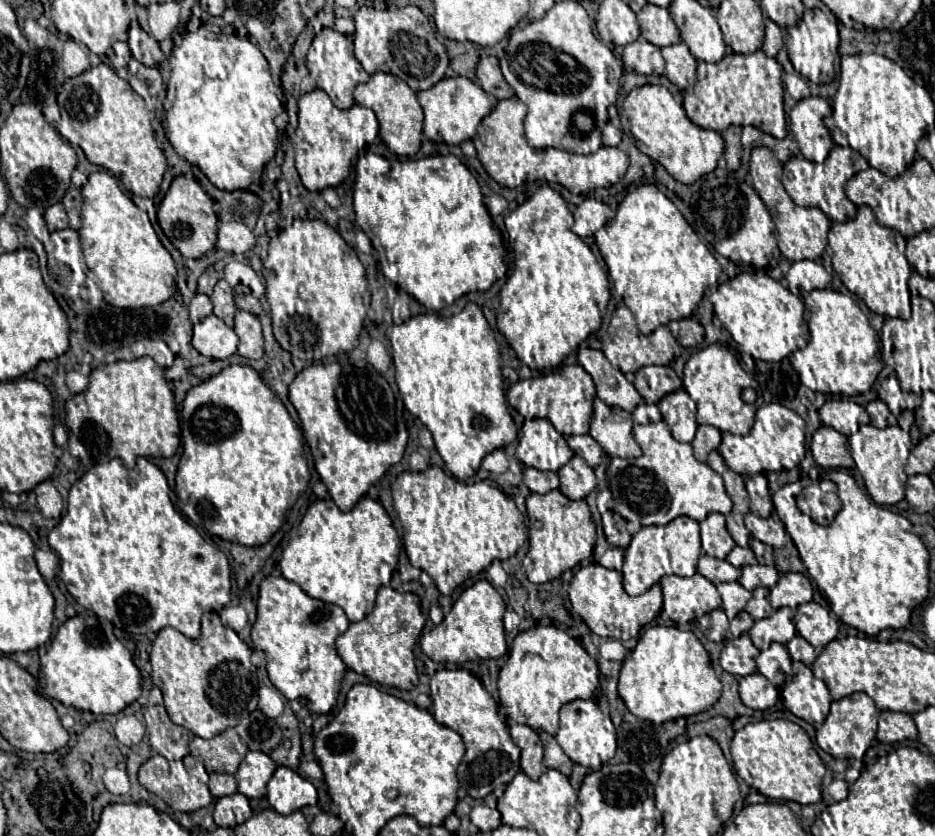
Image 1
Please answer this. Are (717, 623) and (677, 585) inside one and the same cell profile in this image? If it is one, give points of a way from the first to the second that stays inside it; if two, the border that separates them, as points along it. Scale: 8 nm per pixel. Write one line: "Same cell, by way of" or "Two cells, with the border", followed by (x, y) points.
Two cells, with the border (696, 624), (696, 622), (700, 618), (702, 618), (702, 616), (704, 616), (704, 614), (708, 614), (708, 612), (712, 612), (712, 610), (722, 608)

